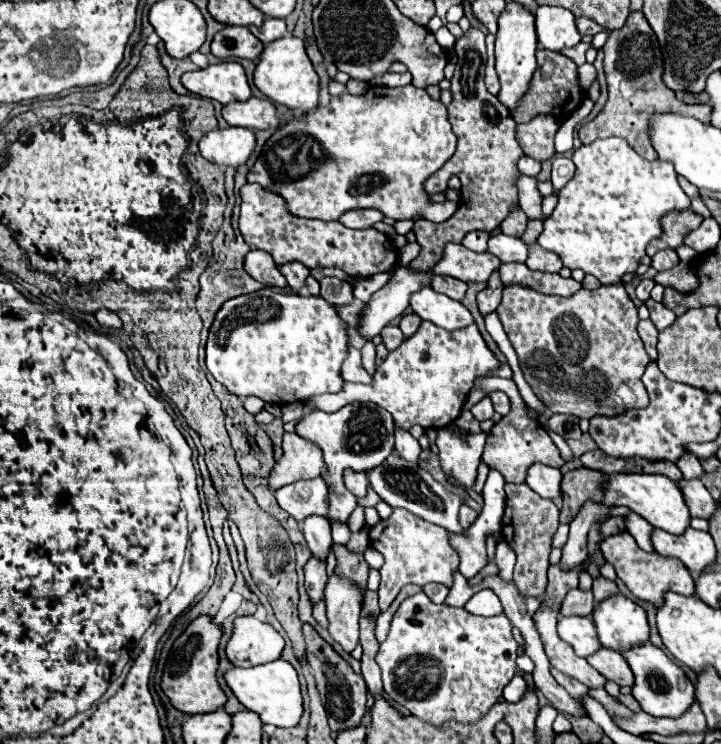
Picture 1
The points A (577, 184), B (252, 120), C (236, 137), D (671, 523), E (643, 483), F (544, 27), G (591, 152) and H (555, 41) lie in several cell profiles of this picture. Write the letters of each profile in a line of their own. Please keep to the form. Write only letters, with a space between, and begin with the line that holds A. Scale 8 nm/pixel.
A G
B
C
D E
F H

